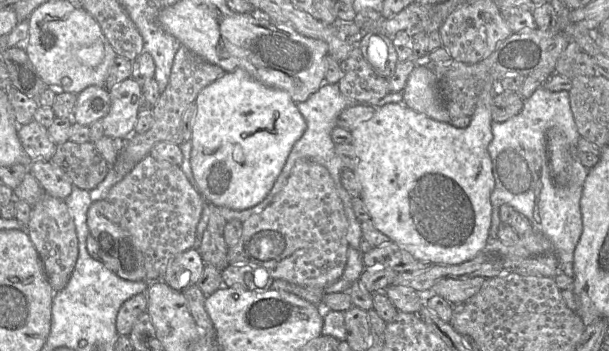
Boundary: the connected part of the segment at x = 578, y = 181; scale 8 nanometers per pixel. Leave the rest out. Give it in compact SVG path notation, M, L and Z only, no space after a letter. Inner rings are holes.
M543 86L539 87L523 101L522 111L518 115L501 123L493 121L492 134L488 152L495 187L491 193L490 238L497 238L501 224L499 208L508 204L527 217L535 231L544 234L551 241L558 254L562 274L573 278L574 250L583 228L580 201L589 169L578 158L577 143L580 134L571 110L569 91L550 91ZM553 127L560 129L565 135L572 156L570 180L566 185L557 185L550 173L546 133Z

